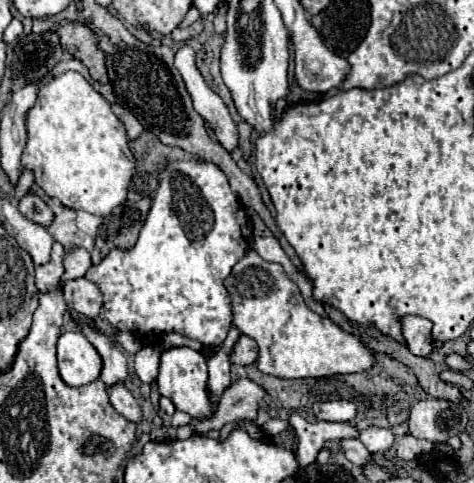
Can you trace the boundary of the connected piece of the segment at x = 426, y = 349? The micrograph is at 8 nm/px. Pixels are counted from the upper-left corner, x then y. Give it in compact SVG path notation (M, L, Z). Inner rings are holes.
M402 316L402 336L408 350L416 356L428 356L434 352L432 322L422 316Z

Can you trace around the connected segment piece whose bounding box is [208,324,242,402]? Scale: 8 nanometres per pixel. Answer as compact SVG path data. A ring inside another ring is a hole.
M232 324L226 340L222 342L222 346L208 360L208 374L210 374L208 388L210 388L210 394L212 394L214 402L218 402L222 392L230 386L230 366L232 366L230 352L232 352L232 348L238 342L240 336L242 336L242 332Z

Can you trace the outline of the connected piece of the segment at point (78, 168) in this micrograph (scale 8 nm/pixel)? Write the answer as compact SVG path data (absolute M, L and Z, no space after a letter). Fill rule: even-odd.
M66 72L40 86L38 100L26 116L28 142L22 156L22 166L32 170L36 184L50 196L74 210L84 210L94 216L108 216L114 208L126 202L130 182L136 174L136 158L126 136L122 120L112 112L106 98L92 88L78 72Z

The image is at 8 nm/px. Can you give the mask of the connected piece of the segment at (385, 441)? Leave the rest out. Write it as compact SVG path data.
M368 426L358 434L358 440L370 450L370 452L386 452L392 442L394 434L390 428L380 428L380 426Z

